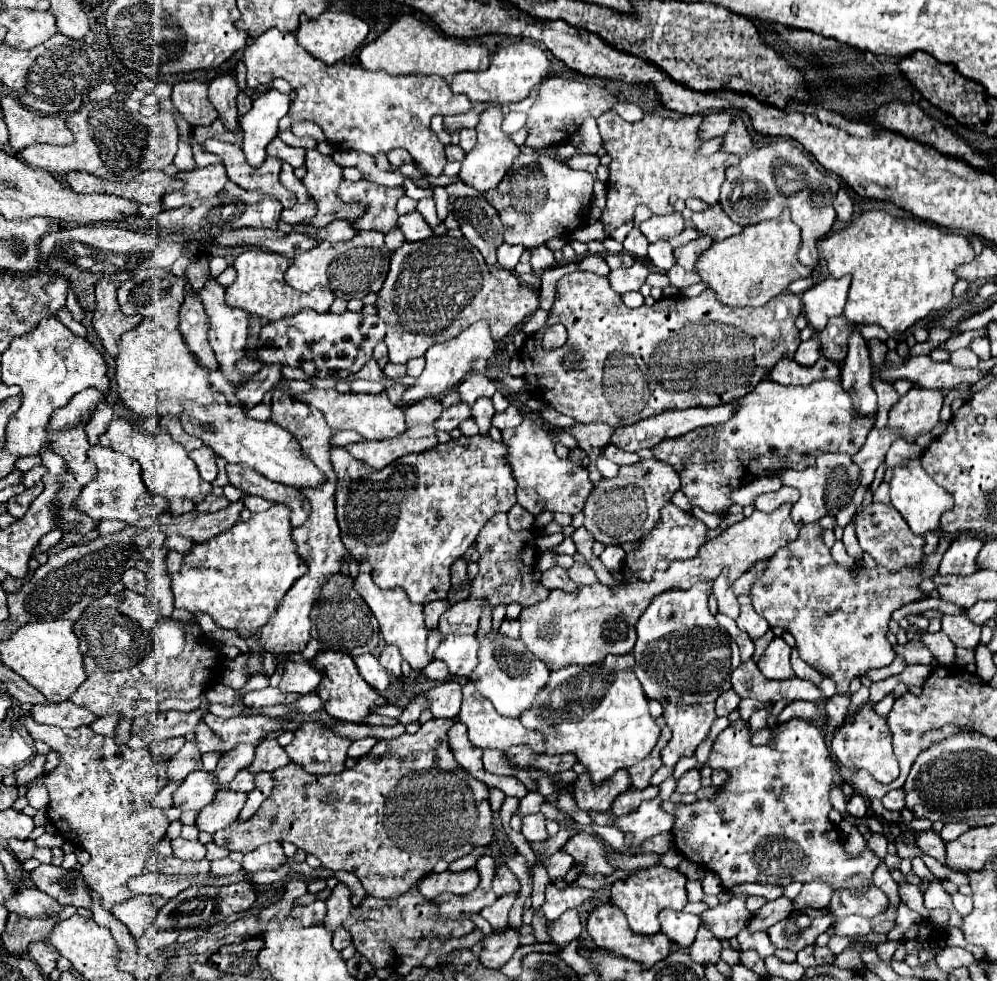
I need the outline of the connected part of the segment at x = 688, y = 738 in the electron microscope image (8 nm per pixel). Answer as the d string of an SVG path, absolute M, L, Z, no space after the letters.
M669 703L663 711L667 725L673 731L671 741L661 751L663 765L673 767L683 755L691 757L701 741L707 739L715 715L715 703Z

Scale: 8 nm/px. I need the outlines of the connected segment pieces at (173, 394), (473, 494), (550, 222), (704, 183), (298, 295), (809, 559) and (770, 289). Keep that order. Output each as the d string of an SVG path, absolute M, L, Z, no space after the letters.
M143 317L143 320L133 331L127 331L121 335L119 341L119 357L117 357L117 385L119 385L119 397L123 403L131 409L135 417L153 417L153 415L179 415L183 411L185 401L197 401L201 405L209 405L215 401L217 389L209 383L211 371L199 365L199 359L189 351L181 331L177 329L169 331L161 327L157 321Z
M485 435L459 437L449 443L439 443L421 455L413 453L409 455L409 465L397 461L395 471L391 471L393 465L385 469L373 469L347 453L345 447L333 445L331 465L339 475L335 507L345 549L357 563L369 563L373 567L373 581L381 589L401 587L409 599L423 605L447 597L447 591L451 589L451 563L465 555L467 547L473 545L477 533L493 513L509 511L517 501L517 481L507 463L507 445Z
M521 155L509 175L485 199L499 211L505 227L505 243L535 249L553 237L565 237L579 229L579 219L587 219L593 199L593 177L587 171L575 171L567 163L543 155Z
M614 110L597 119L603 145L611 157L607 207L601 213L607 237L611 237L617 227L633 221L637 205L647 205L657 215L667 215L675 211L673 203L677 199L685 201L687 197L699 197L709 205L719 201L719 187L725 179L725 169L729 165L737 165L739 157L725 151L717 151L709 157L697 157L697 149L703 143L699 139L701 121L703 115L663 117L657 111L647 111L641 121L629 123Z
M251 247L251 249L243 251L233 263L233 267L237 271L237 279L225 289L227 291L227 305L243 309L243 311L259 315L259 317L265 317L267 321L277 321L277 319L283 319L283 317L291 317L305 307L315 309L317 313L329 311L329 307L335 299L335 295L329 289L315 287L309 293L301 293L301 291L295 291L295 289L287 287L283 275L285 275L285 269L289 265L289 261L283 255L277 255L277 253L271 253L271 251L263 251L263 249L257 249L257 247Z
M817 523L801 525L799 537L789 541L769 559L765 575L751 587L755 611L765 617L771 627L781 627L795 637L799 655L821 675L837 683L837 693L847 693L855 677L869 669L885 667L895 659L895 651L887 641L891 613L911 601L927 599L919 589L923 581L923 561L937 551L939 531L923 535L923 559L915 567L887 571L881 565L875 569L843 569L829 553L829 547L819 537Z
M785 209L783 215L777 219L749 225L739 235L715 241L709 251L701 255L697 263L697 273L725 305L761 307L771 297L785 293L795 279L811 275L811 267L799 263L797 259L799 247L799 229L789 219L789 209Z

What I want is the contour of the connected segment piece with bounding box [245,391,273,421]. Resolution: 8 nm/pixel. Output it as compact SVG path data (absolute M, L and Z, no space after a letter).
M272 391L267 392L263 398L263 403L259 403L259 405L255 405L251 409L245 409L245 415L251 417L251 419L257 419L257 421L269 421L272 396Z

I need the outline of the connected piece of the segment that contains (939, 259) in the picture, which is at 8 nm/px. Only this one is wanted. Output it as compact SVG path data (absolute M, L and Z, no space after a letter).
M865 211L853 221L849 221L841 231L835 231L819 241L821 255L827 261L827 267L835 279L851 275L849 297L845 303L843 315L857 325L875 323L881 325L889 337L897 339L907 327L931 315L931 311L945 309L953 301L953 285L957 283L955 269L961 263L967 263L975 257L971 241L961 233L943 231L927 221L919 219L899 219L887 211Z

